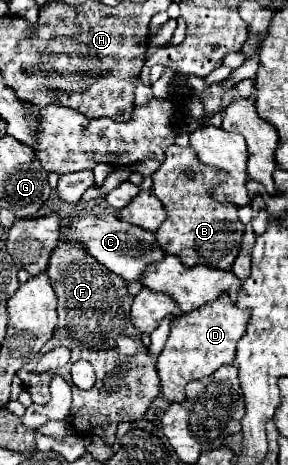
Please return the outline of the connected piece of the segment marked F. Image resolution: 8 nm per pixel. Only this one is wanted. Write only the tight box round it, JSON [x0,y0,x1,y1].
[40,242,160,446]

